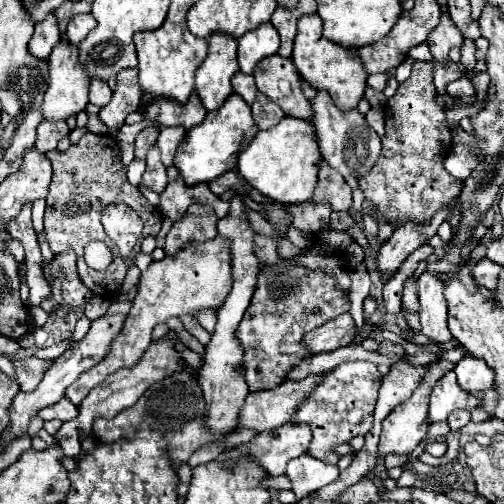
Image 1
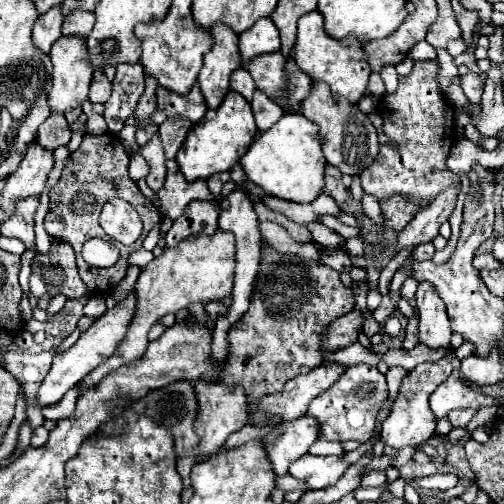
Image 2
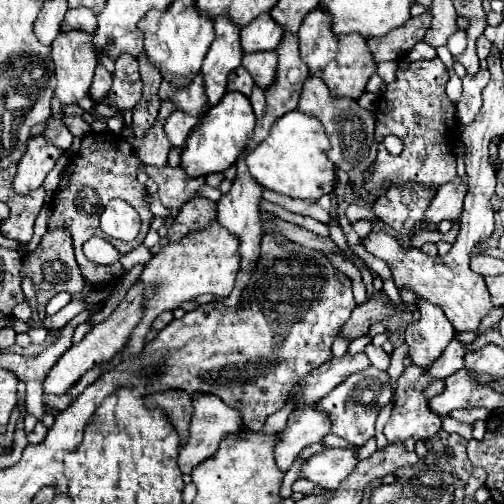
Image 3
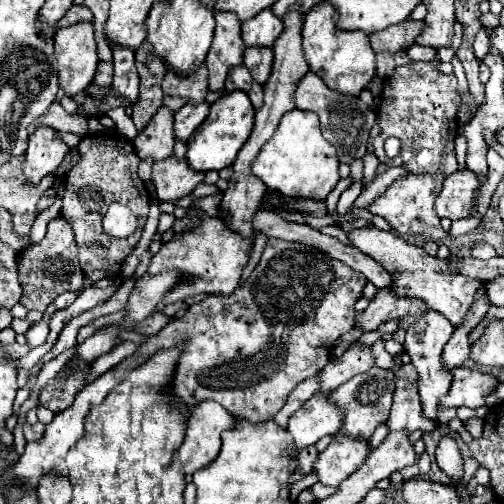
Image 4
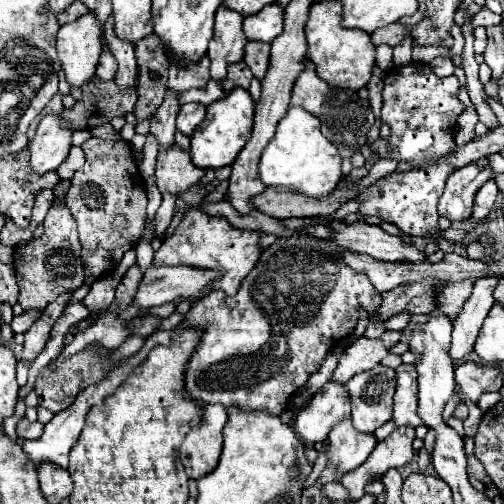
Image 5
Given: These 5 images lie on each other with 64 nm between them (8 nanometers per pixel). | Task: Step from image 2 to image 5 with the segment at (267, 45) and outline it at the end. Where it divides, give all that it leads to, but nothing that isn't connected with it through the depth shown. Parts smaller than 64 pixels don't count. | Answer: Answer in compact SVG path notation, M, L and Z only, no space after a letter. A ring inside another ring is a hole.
M278 2L264 6L258 14L244 18L244 32L248 40L272 42L284 28L284 10Z

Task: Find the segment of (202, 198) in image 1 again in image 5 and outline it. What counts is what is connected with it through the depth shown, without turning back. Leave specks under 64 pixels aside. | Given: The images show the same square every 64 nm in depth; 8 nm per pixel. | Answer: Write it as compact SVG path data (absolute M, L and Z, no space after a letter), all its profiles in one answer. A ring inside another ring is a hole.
M172 144L166 149L159 150L155 175L161 194L180 194L188 190L192 184L196 184L204 176L204 170L192 164L190 152Z

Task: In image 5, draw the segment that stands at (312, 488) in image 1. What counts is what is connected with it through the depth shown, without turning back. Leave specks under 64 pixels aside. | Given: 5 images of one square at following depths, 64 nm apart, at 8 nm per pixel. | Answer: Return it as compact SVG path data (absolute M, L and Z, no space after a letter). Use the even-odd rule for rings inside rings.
M344 418L340 424L332 428L328 440L330 440L330 452L328 452L328 464L338 466L338 478L342 478L344 472L350 472L352 468L358 468L370 452L376 448L378 440L374 434L358 432L352 426L350 418Z

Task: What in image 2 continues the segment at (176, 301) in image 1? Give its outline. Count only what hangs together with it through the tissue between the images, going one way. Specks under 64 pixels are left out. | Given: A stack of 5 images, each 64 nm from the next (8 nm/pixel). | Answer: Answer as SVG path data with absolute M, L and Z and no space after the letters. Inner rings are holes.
M218 230L212 236L196 234L196 236L182 240L176 248L164 248L164 252L142 270L136 282L138 308L128 328L126 340L122 340L120 348L116 348L116 352L108 360L104 360L96 370L92 370L82 380L80 392L86 392L94 384L98 384L108 372L120 368L122 364L136 362L146 352L150 328L162 316L176 314L178 310L186 308L192 302L210 302L210 300L220 300L220 298L230 296L232 284L234 284L234 266L236 266L236 248L234 248L232 232Z

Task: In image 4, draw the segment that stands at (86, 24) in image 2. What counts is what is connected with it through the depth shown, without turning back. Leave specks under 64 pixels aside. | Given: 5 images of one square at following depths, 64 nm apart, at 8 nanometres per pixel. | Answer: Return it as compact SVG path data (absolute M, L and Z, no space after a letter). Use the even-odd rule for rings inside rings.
M72 6L72 8L60 18L58 28L72 26L72 24L76 24L76 22L84 22L84 20L94 20L90 8L84 8L84 6Z

